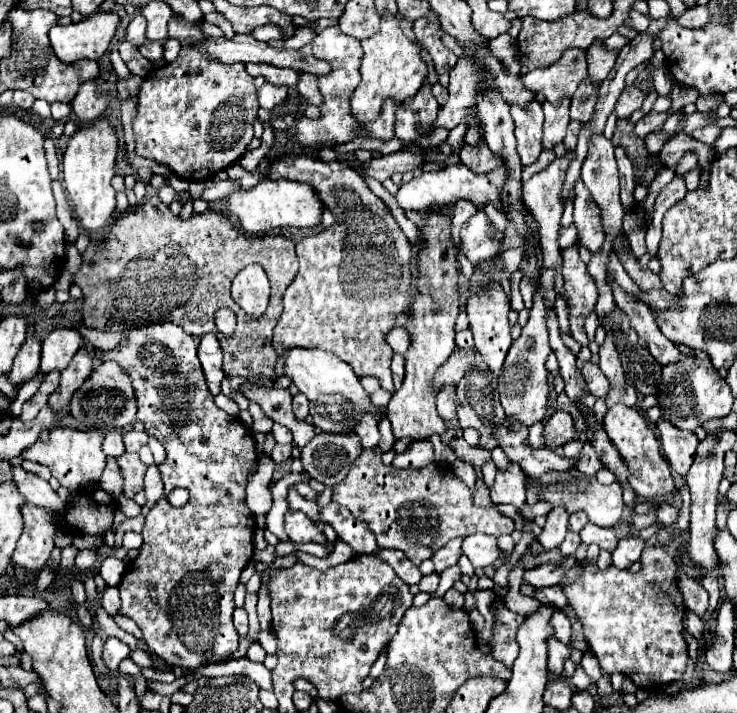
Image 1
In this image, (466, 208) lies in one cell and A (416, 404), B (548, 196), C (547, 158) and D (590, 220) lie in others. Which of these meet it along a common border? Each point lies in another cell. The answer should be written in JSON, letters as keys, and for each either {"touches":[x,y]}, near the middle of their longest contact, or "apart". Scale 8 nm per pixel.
{"A":{"touches":[449,233]},"B":"apart","C":"apart","D":"apart"}

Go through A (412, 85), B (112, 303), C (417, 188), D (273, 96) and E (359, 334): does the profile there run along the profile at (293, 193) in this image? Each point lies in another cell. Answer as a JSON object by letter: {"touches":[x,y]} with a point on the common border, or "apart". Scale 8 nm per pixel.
{"A":"apart","B":{"touches":[248,232]},"C":"apart","D":"apart","E":{"touches":[300,182]}}

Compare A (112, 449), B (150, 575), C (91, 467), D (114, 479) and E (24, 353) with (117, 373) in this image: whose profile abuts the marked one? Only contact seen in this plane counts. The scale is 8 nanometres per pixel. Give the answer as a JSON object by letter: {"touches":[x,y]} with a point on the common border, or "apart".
{"A":{"touches":[113,430]},"B":{"touches":[131,381]},"C":{"touches":[96,430]},"D":"apart","E":"apart"}

